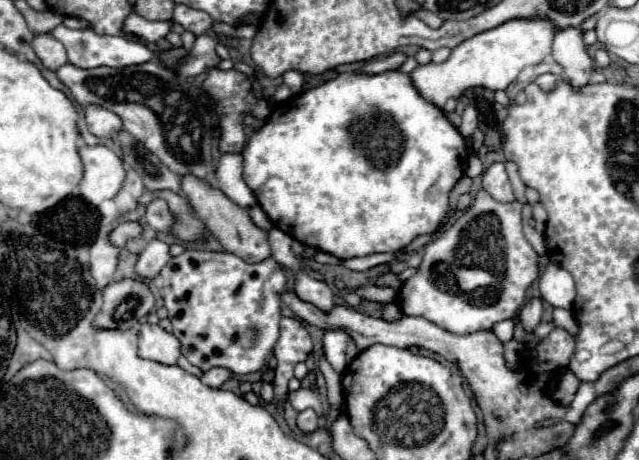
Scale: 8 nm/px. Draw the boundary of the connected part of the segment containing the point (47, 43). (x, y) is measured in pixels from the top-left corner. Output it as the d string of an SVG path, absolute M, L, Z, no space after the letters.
M38 33L38 35L34 35L32 47L34 47L34 53L38 55L38 59L42 61L42 65L46 69L56 71L60 65L66 63L64 45L58 39L54 39L50 33Z

